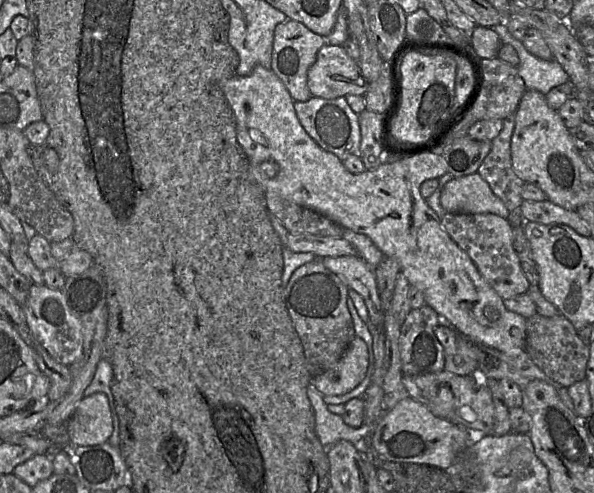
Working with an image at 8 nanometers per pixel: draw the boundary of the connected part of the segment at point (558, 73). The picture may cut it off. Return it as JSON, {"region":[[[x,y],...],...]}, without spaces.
{"region":[[[506,22],[489,28],[498,34],[502,43],[509,44],[516,51],[519,58],[517,70],[527,90],[538,91],[546,95],[554,87],[569,81],[567,73],[557,60],[554,58],[542,60],[530,54],[522,41],[515,39],[510,34]]]}

